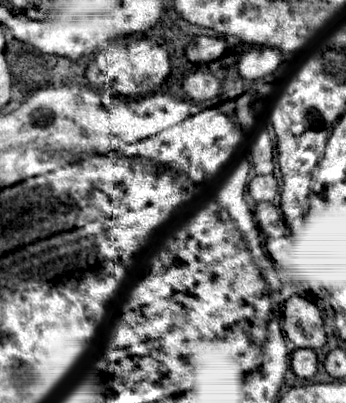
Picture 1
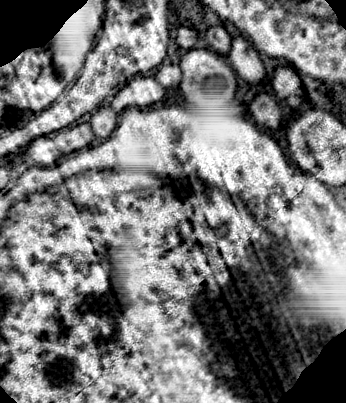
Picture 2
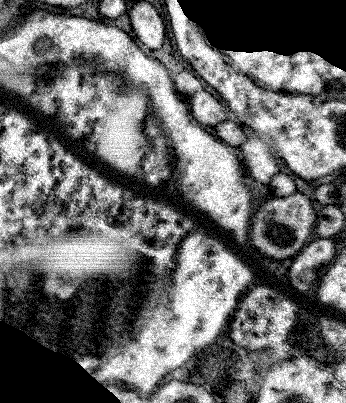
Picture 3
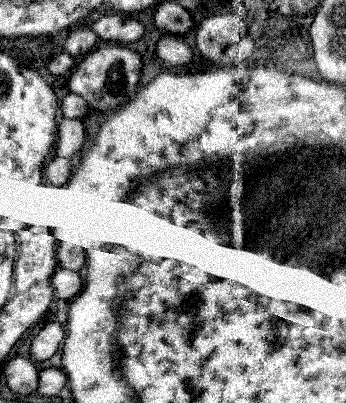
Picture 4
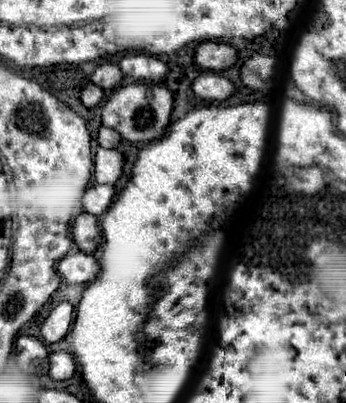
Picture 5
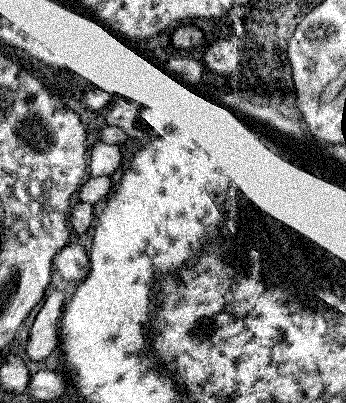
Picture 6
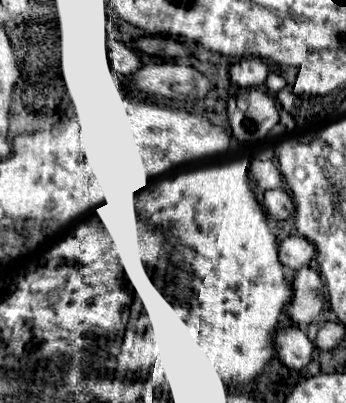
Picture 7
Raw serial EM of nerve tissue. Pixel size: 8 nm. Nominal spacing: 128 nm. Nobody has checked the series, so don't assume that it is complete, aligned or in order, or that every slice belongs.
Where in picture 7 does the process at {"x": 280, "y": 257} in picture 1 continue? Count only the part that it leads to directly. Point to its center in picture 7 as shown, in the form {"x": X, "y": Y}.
{"x": 294, "y": 252}

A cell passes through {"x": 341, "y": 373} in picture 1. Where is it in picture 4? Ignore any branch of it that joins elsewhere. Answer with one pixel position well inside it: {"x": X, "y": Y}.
{"x": 21, "y": 374}

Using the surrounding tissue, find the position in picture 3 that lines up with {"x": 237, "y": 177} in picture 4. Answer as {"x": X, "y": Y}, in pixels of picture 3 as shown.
{"x": 147, "y": 251}

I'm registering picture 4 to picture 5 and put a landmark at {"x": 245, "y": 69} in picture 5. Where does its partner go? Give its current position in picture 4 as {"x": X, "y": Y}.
{"x": 205, "y": 35}

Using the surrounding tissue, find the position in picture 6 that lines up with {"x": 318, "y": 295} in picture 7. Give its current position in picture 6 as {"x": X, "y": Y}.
{"x": 40, "y": 312}

